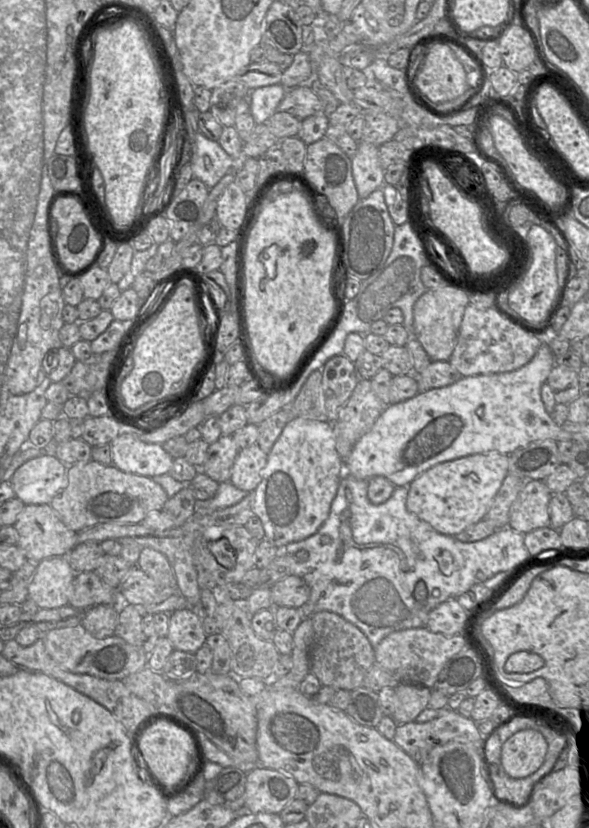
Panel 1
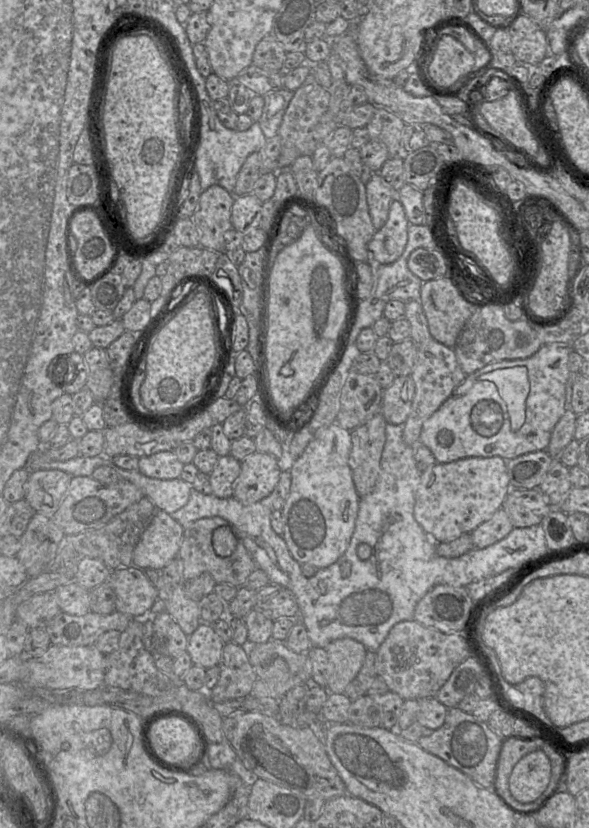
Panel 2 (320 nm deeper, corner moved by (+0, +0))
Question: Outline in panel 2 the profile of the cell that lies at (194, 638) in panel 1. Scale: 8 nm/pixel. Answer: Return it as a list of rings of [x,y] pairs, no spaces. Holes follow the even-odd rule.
[[[201,623],[188,637],[186,652],[193,665],[209,669],[219,665],[224,644],[213,625]]]

